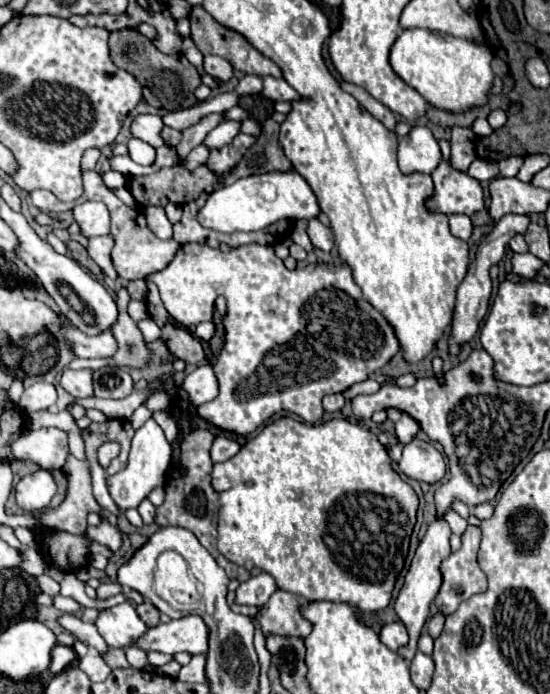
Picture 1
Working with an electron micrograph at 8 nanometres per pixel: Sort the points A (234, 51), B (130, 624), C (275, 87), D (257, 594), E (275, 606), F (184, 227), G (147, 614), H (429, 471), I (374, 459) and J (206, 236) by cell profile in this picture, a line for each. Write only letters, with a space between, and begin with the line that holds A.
A
B
C
D
E
F J
G
H
I

